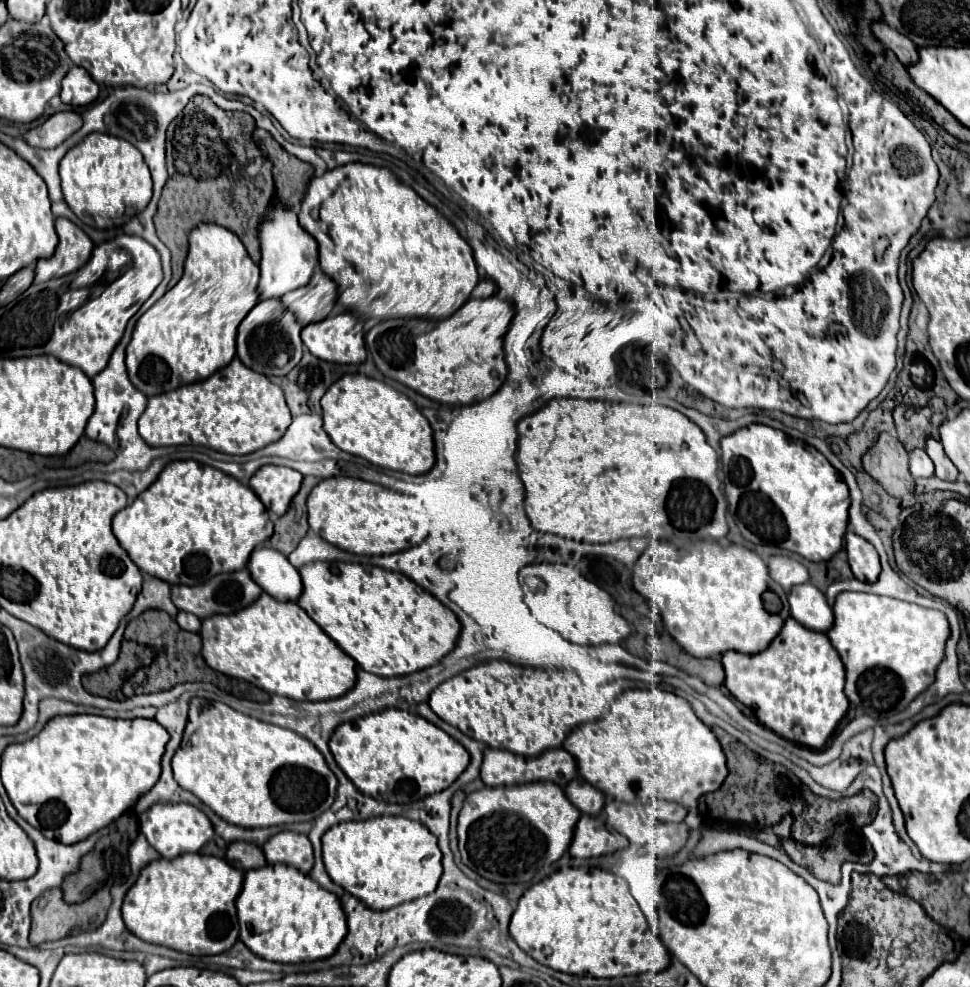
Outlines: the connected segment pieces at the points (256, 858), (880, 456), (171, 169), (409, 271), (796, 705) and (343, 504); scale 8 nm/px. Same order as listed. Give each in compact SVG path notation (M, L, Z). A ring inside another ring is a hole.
M246 841L230 843L230 847L226 851L226 861L238 871L260 869L260 867L264 867L268 863L266 857L264 857L264 851L258 845L246 843Z
M882 433L864 455L864 469L896 499L914 491L914 479L908 471L908 453L904 445L888 433Z
M196 95L184 111L172 121L166 133L166 161L168 161L168 181L164 185L158 213L154 217L154 225L158 231L160 241L172 251L172 281L170 287L178 283L182 277L184 259L188 253L188 235L200 223L216 223L226 227L228 231L236 233L244 247L248 249L254 263L260 263L260 239L258 227L264 221L268 203L274 195L274 181L272 181L272 165L264 159L256 143L252 141L252 131L256 129L254 119L248 113L238 111L222 111L216 107L208 97ZM254 163L254 177L248 175L248 167Z
M348 163L312 179L298 221L318 243L322 271L338 283L338 303L360 317L446 319L468 301L478 283L470 245L432 205L400 183L388 169Z
M792 617L764 653L756 657L724 653L722 665L728 691L746 707L756 707L754 713L764 727L794 741L792 727L800 723L804 727L800 745L808 749L822 749L850 707L844 695L844 665L840 655L824 633L810 631Z
M330 477L320 481L308 495L310 529L330 545L354 555L392 555L420 545L428 535L428 513L420 501L352 477Z

